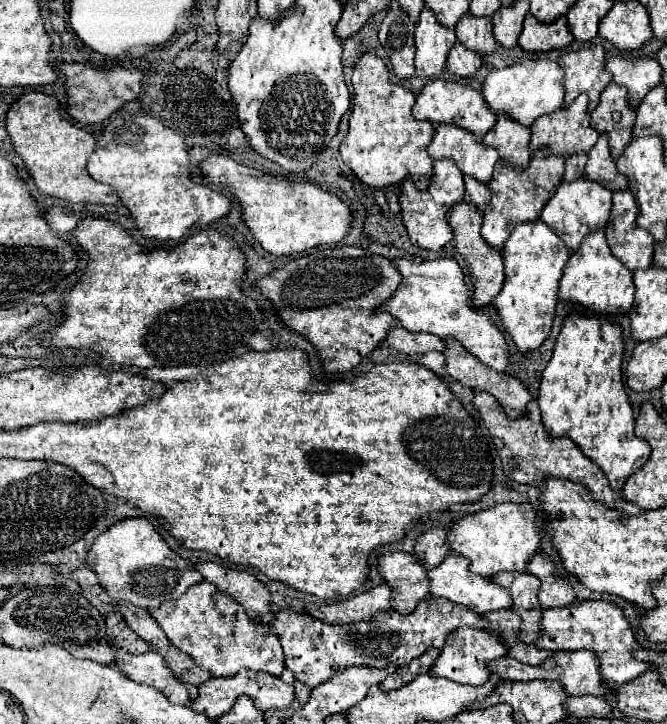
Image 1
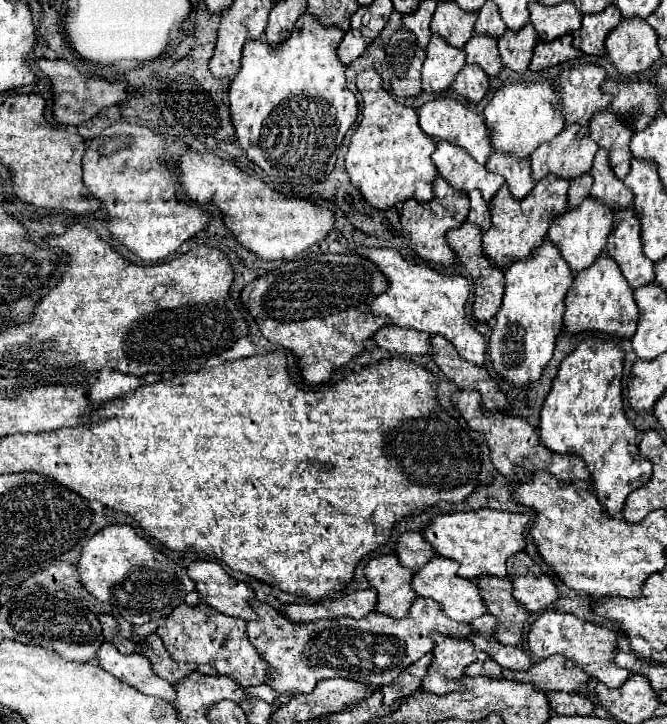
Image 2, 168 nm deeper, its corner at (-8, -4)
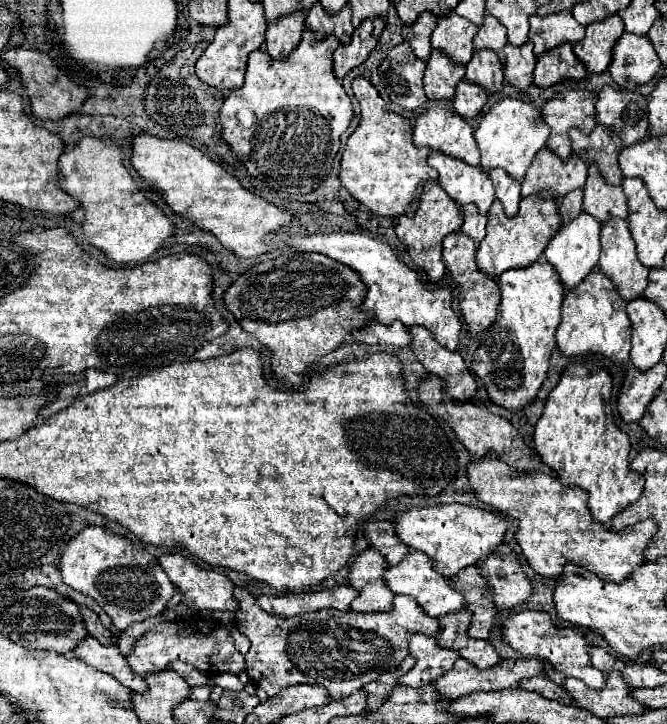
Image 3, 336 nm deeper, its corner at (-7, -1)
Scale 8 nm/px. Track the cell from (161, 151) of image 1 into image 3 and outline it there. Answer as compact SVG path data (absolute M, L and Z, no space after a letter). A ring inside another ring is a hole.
M85 136L59 156L59 172L61 190L73 196L85 210L85 244L101 250L111 262L121 266L141 262L155 254L171 236L171 220L135 188L131 174L121 162L121 148L117 144Z

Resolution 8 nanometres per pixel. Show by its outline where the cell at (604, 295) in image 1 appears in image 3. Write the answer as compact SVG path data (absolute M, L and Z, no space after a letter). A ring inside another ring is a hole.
M601 272L589 274L581 286L565 294L561 306L561 324L555 332L557 348L563 356L575 358L585 354L599 354L611 360L615 366L625 366L629 362L629 316L625 310L627 302L613 292L613 284Z

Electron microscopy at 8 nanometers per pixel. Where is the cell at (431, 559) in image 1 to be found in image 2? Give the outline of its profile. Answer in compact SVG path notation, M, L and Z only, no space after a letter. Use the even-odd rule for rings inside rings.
M404 533L398 539L398 547L396 547L396 555L400 559L400 563L412 571L422 569L422 565L426 565L432 557L436 557L434 547L424 539L422 533Z

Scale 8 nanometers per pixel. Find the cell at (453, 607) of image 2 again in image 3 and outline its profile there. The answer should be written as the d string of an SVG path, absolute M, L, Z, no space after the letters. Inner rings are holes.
M409 550L407 556L397 566L389 566L383 574L383 580L393 594L407 594L407 596L415 598L417 604L425 610L425 614L429 614L433 618L439 618L443 614L449 614L449 612L463 608L461 594L457 594L457 590L453 590L449 586L447 578L439 576L433 570L433 562L429 562L429 558L425 558L425 554L421 554L417 550Z

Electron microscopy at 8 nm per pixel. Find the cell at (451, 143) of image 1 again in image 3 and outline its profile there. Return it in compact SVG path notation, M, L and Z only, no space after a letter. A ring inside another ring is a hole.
M435 150L429 154L427 164L439 172L437 184L455 200L459 206L475 204L479 214L487 214L493 204L493 184L489 176L475 166L465 166L455 158L445 158Z

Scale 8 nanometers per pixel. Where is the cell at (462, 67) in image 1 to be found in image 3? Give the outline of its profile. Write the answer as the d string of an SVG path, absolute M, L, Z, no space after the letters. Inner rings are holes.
M461 82L461 86L457 86L457 96L453 100L453 110L461 118L471 120L477 114L481 114L485 102L487 102L487 94L485 94L485 90L481 90L481 86L471 84L471 82Z

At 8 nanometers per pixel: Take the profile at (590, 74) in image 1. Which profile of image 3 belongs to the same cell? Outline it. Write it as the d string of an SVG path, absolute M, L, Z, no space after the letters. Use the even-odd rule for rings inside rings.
M569 88L561 96L549 100L541 108L541 118L551 128L551 134L549 134L549 140L547 140L545 148L549 146L549 150L555 152L561 160L569 160L571 158L571 142L569 142L569 136L567 136L569 128L579 128L583 134L589 134L595 128L593 116L595 116L595 96L591 92L581 92L581 90Z

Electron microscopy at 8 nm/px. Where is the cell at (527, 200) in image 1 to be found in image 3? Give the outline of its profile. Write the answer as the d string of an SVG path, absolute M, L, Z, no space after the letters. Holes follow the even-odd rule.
M525 198L525 200L521 200L519 212L513 218L507 218L505 212L501 210L501 204L495 200L487 214L487 220L489 220L487 236L477 248L475 262L483 274L487 274L495 280L505 270L527 268L529 264L539 260L539 256L543 254L549 240L561 228L561 216L557 212L557 202L553 202L553 198Z

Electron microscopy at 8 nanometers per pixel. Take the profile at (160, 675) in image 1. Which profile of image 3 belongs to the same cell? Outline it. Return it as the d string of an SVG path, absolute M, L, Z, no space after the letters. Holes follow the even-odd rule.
M87 634L77 648L73 650L73 658L85 662L87 666L105 672L113 678L117 678L117 682L121 682L125 688L135 690L135 692L145 692L145 680L139 674L133 674L133 670L129 668L125 656L121 656L119 648L115 644L103 646L101 642L97 642L97 638L93 638L91 634Z

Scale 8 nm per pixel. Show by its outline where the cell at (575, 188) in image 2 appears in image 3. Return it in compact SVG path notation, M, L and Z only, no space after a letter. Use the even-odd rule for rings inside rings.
M581 190L569 192L569 194L559 202L559 214L561 214L563 224L573 222L573 220L583 212L581 204L583 204L583 192L581 192Z

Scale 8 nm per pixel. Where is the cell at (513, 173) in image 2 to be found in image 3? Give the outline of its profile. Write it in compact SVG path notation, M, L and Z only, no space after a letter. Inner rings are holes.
M501 168L491 170L489 178L491 178L493 186L495 186L495 198L503 204L505 216L513 218L517 214L517 210L519 210L521 184L513 182L513 178L509 178L509 174L505 174Z

